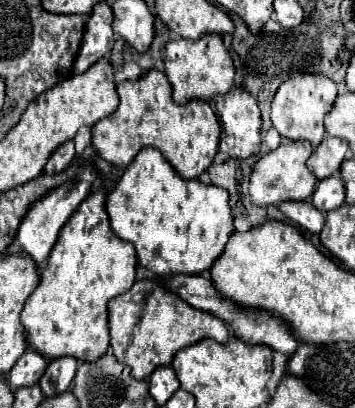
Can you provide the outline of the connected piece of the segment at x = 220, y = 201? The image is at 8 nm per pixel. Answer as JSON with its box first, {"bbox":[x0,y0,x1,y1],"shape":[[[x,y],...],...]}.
{"bbox":[108,148,234,276],"shape":[[[144,148],[108,194],[112,230],[134,244],[138,264],[158,276],[202,274],[212,268],[234,232],[228,192],[200,180],[184,180],[156,148]]]}

